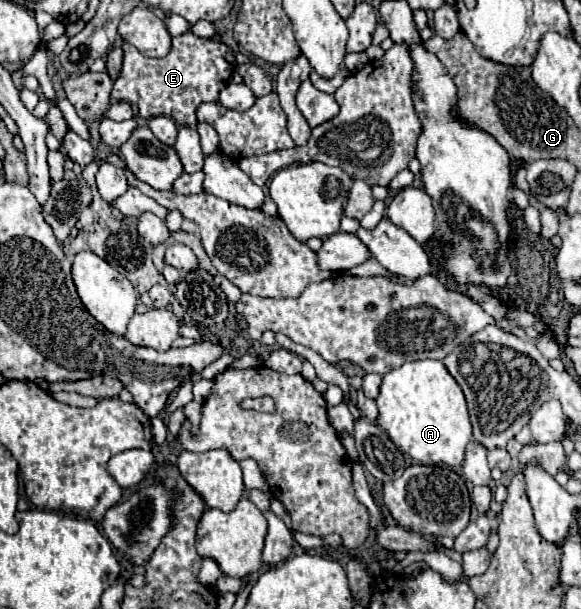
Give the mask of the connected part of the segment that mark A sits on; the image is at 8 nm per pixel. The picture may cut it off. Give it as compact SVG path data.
M418 360L406 362L400 368L390 370L382 378L380 396L376 398L378 404L378 426L390 436L394 446L408 454L418 464L446 464L446 466L460 466L464 462L464 448L472 440L472 424L468 418L468 408L464 394L456 380L448 374L440 360Z

